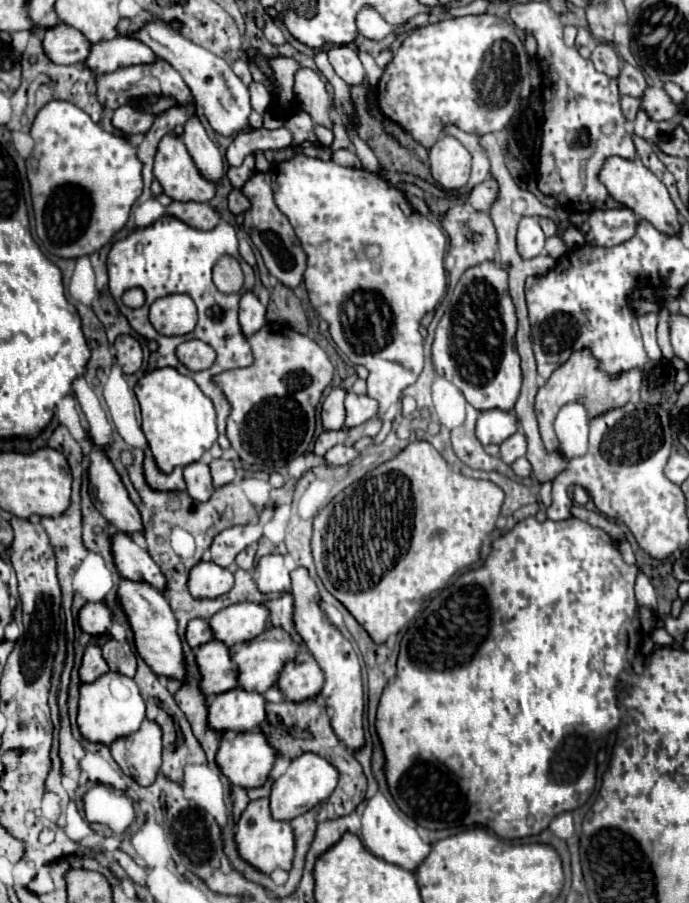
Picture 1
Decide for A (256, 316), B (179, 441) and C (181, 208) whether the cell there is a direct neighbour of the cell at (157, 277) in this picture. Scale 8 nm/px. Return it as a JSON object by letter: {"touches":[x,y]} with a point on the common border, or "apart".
{"A":{"touches":[238,312]},"B":{"touches":[198,386]},"C":{"touches":[192,225]}}

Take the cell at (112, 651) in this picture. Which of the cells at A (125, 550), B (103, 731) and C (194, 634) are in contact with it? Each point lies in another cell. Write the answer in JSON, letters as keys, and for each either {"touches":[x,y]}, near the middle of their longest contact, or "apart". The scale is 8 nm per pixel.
{"A":"apart","B":{"touches":[120,673]},"C":"apart"}

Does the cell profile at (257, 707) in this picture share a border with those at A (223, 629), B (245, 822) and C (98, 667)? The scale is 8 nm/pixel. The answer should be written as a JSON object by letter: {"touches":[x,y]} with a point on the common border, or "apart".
{"A":"apart","B":"apart","C":"apart"}

